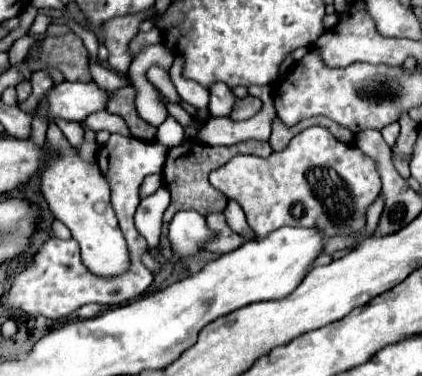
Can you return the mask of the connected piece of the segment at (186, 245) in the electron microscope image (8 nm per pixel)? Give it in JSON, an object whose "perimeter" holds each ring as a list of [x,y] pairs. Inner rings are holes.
{"perimeter":[[[178,212],[170,222],[170,246],[176,256],[196,256],[204,250],[204,246],[216,236],[214,230],[208,228],[206,218],[198,212]]]}

